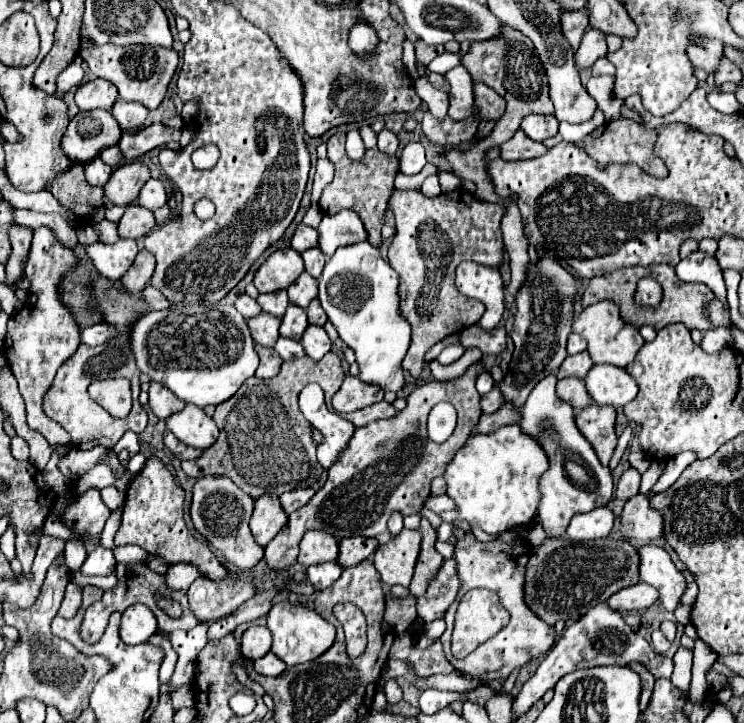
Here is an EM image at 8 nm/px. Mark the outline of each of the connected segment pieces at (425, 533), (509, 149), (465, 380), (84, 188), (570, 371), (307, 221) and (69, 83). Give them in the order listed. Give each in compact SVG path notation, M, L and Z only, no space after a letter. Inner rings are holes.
M422 518L420 524L420 534L422 534L422 550L414 568L414 578L408 586L410 594L424 594L428 580L438 572L438 568L442 566L442 556L436 552L434 542L436 542L436 530L430 526L430 522L426 518Z
M516 132L512 136L512 140L504 142L504 146L500 146L500 156L504 160L530 160L530 158L538 158L542 154L546 154L546 146L542 142L534 142L530 140L524 132Z
M476 362L472 364L462 376L454 378L454 380L428 380L426 384L418 386L410 396L408 396L408 406L394 418L394 420L376 420L370 422L362 428L356 428L352 440L350 440L350 448L346 448L346 456L342 456L342 460L338 460L338 464L334 464L328 470L328 480L326 484L314 494L314 498L310 500L310 504L302 506L298 512L292 512L288 516L286 526L274 536L274 540L266 546L266 562L270 568L290 568L296 562L298 556L298 544L304 536L306 530L326 530L332 536L336 536L338 540L348 538L348 536L378 536L382 532L386 532L386 520L394 510L400 510L404 516L408 514L416 514L420 512L420 508L424 506L426 498L430 496L430 484L436 476L444 476L446 466L450 464L450 460L454 458L454 454L462 448L462 444L468 440L470 430L474 428L474 424L478 422L482 410L480 410L480 394L474 386L476 376L480 372L484 372L484 362ZM438 402L450 402L456 412L458 412L458 426L452 434L452 438L448 438L444 444L436 444L428 438L426 434L426 418L432 410L432 406L436 406Z
M72 162L70 168L58 174L54 180L44 186L64 208L72 210L74 216L82 222L88 222L94 208L104 204L104 190L90 186L84 180L84 166Z
M580 352L574 356L568 356L560 370L558 370L558 378L568 378L568 376L576 376L576 378L584 378L588 374L588 370L592 368L592 358L588 356L588 352Z
M312 204L308 209L308 212L306 212L302 222L307 226L316 229L320 224L320 220L322 220L323 217L324 212L322 212L322 209L319 207L319 205Z
M76 56L76 58L72 60L72 64L58 76L58 90L68 92L72 86L80 84L82 74L84 74L84 70L82 70L82 58Z

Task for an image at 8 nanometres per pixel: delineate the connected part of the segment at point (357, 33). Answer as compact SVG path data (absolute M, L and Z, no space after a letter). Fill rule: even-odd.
M358 22L350 32L348 44L358 56L370 56L378 44L378 36L376 36L374 28L370 28L364 22Z

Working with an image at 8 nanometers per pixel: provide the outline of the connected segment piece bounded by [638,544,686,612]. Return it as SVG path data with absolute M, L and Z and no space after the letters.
M642 546L640 552L640 578L660 592L660 602L668 612L674 612L680 604L680 596L686 590L684 574L674 566L670 554L660 546Z

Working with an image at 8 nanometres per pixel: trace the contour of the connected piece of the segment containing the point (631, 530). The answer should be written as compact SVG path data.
M636 494L626 502L622 510L620 532L626 540L636 540L636 544L648 544L664 534L664 518L658 510L652 510L648 496Z

